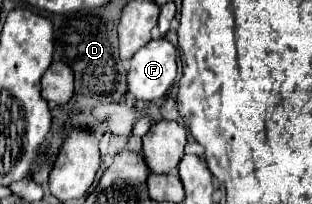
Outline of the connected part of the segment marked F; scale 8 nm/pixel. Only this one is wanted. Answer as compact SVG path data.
M164 37L152 39L130 59L128 91L138 101L156 101L176 79L176 49Z

